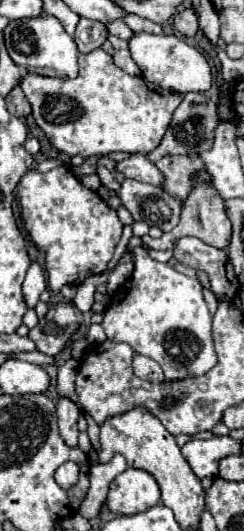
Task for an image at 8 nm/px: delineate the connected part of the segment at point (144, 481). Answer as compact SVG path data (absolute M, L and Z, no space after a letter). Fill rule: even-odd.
M127 468L113 478L107 494L107 506L115 514L139 514L159 504L161 492L155 478L137 468Z

